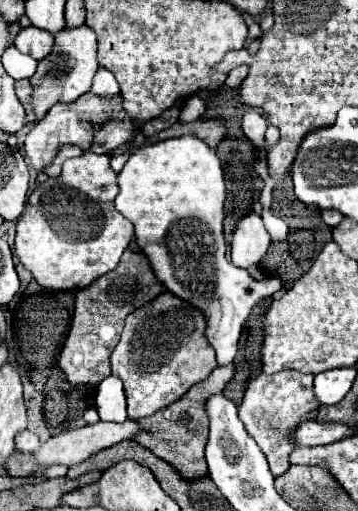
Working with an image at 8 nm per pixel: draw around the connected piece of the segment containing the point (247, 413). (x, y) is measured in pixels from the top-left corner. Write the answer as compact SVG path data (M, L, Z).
M285 369L273 375L261 373L247 385L243 401L239 405L239 417L247 433L259 443L275 477L283 475L289 469L289 455L297 449L297 445L293 443L295 427L309 421L309 415L315 409L319 409L319 401L313 393L313 375Z

